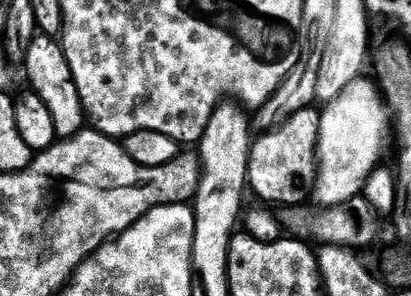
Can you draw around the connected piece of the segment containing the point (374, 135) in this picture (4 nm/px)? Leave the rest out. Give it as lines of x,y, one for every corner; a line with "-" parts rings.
357,77
348,83
336,100
321,112
321,133
318,141
326,141
326,157
319,161
318,177
326,177
330,193
338,197
338,205
354,200
364,189
366,180
379,166
390,113
373,80

